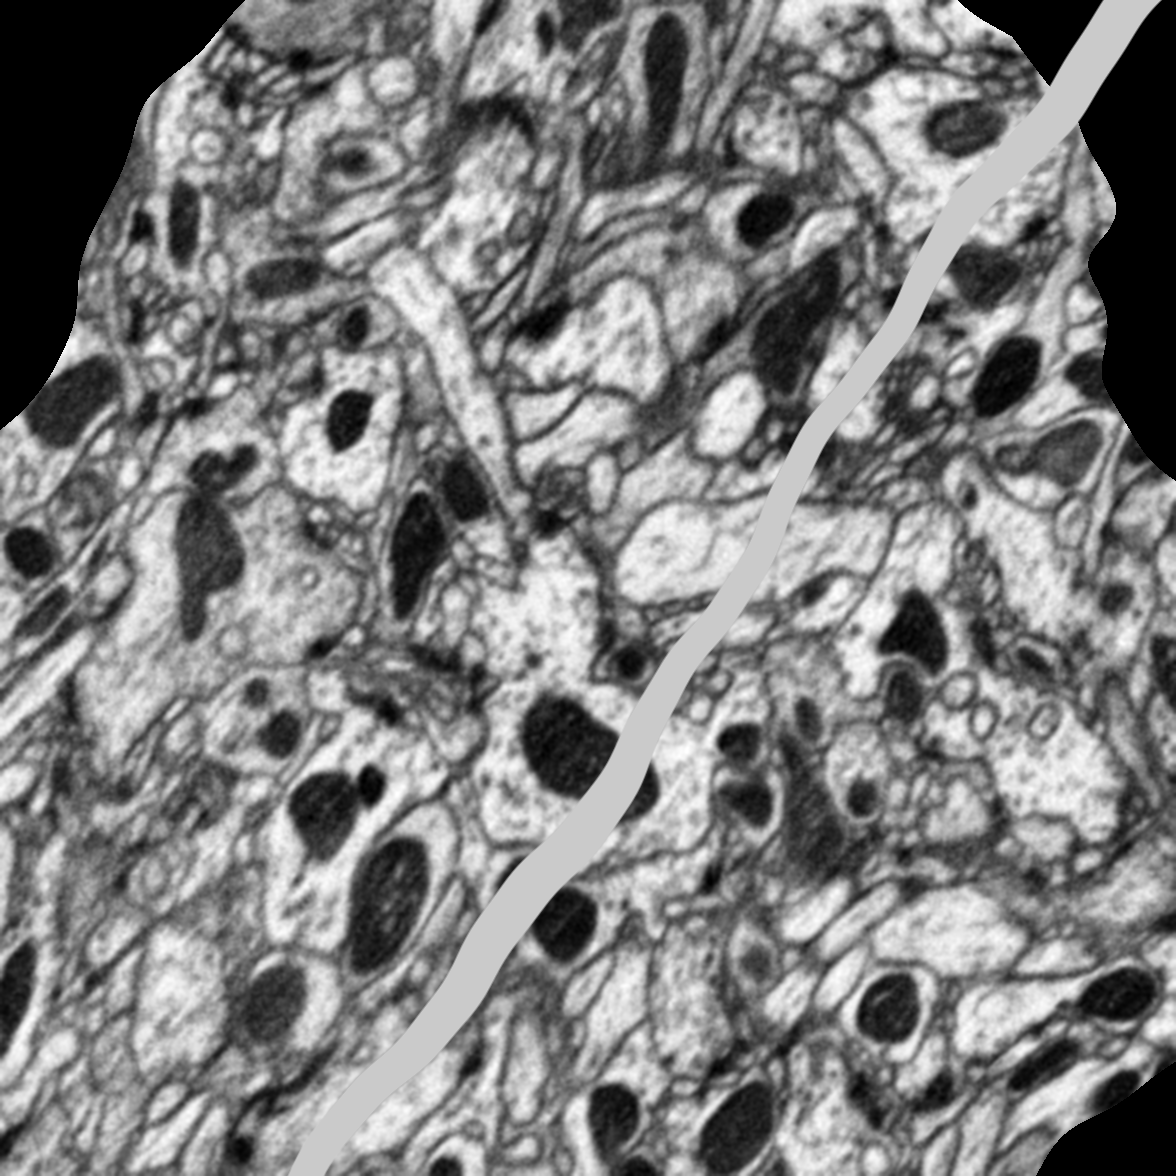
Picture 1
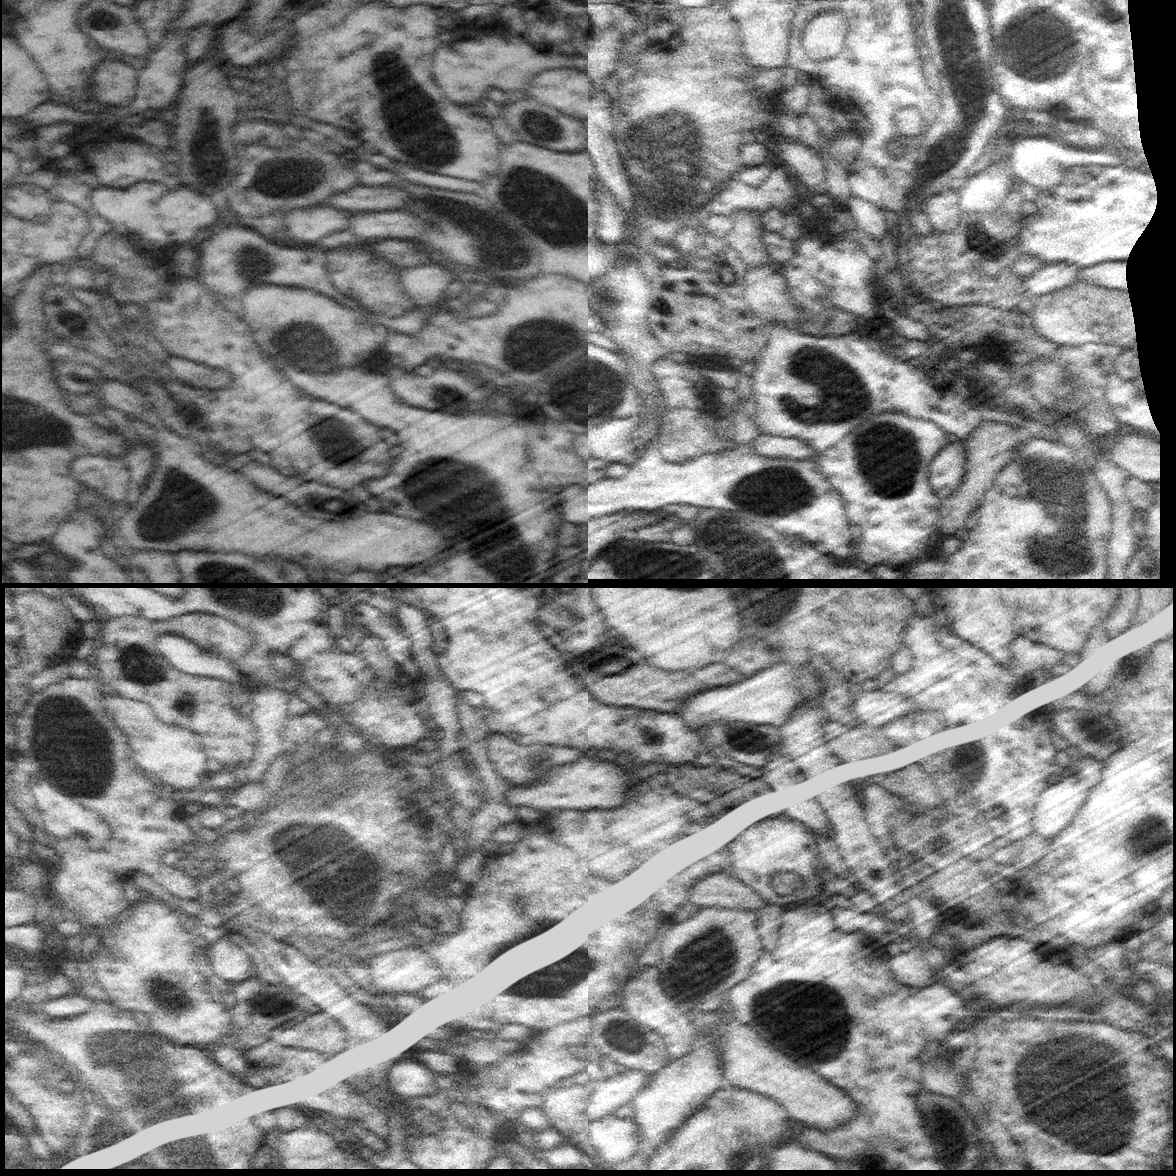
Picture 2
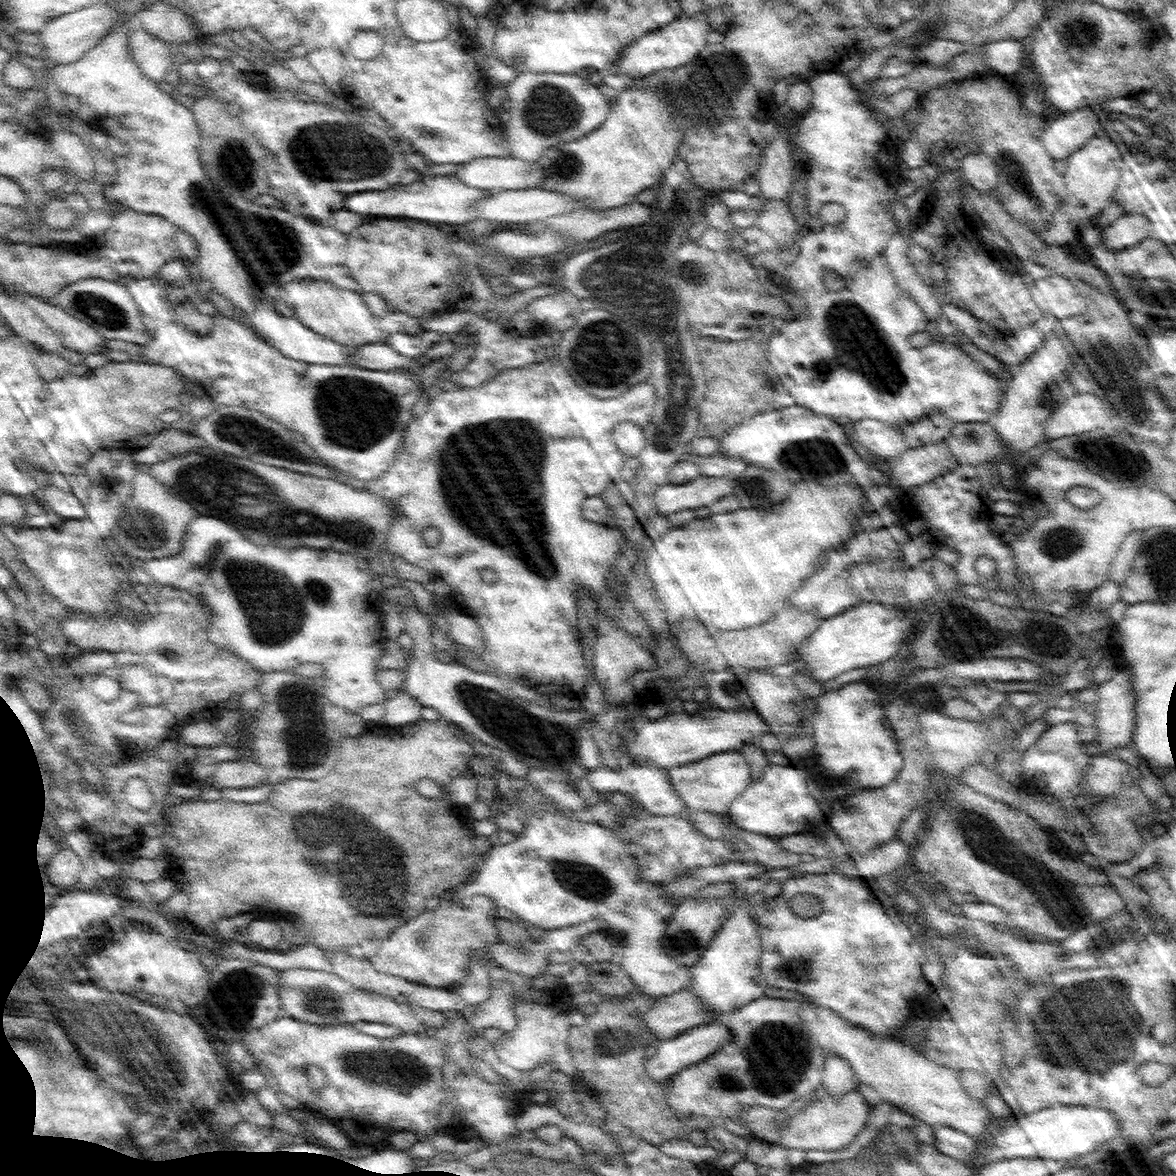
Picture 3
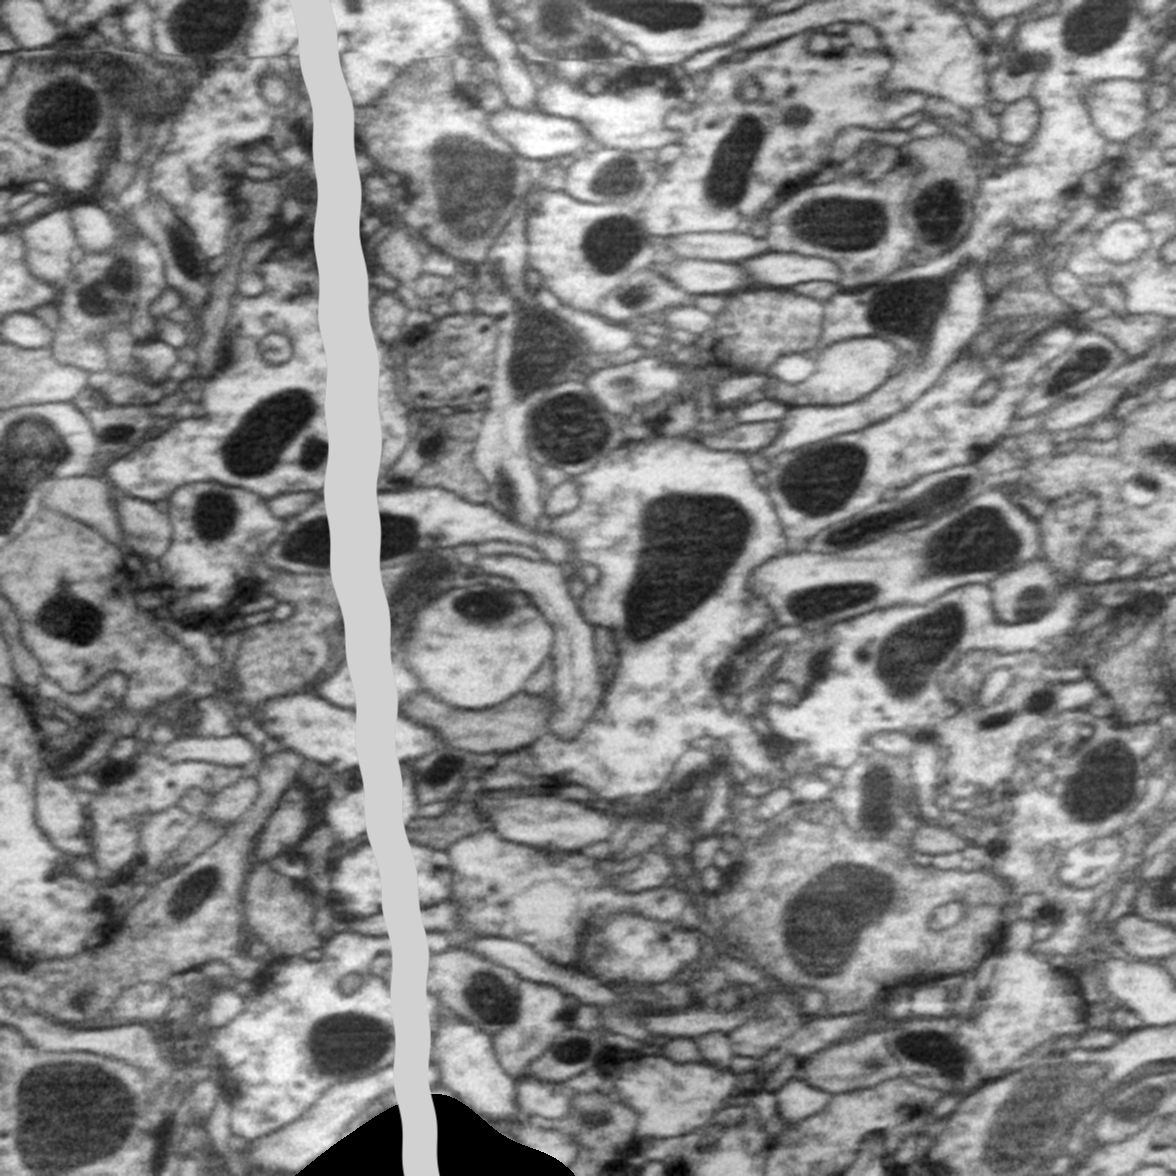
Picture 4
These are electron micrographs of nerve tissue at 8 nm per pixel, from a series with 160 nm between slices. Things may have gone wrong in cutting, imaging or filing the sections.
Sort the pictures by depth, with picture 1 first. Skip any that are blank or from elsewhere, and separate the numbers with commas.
1, 3, 4, 2

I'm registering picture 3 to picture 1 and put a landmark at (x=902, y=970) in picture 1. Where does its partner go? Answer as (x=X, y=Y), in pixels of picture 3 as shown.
(x=587, y=129)

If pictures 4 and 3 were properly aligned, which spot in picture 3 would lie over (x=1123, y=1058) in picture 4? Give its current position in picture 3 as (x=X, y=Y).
(x=61, y=997)

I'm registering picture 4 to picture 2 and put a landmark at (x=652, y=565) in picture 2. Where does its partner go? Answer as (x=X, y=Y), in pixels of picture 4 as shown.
(x=498, y=612)

